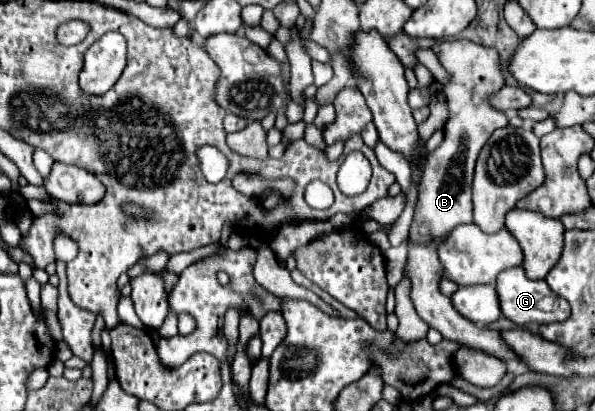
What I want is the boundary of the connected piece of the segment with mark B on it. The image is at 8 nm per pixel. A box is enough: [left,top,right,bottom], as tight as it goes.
[408,40,508,242]

